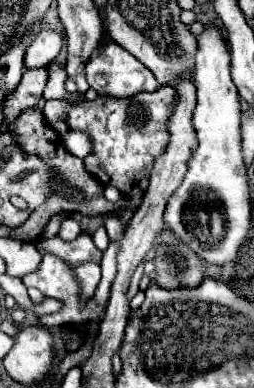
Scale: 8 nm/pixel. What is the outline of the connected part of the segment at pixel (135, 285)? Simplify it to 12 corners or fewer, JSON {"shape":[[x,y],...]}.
{"shape":[[144,264],[136,268],[127,292],[129,302],[140,288]]}

